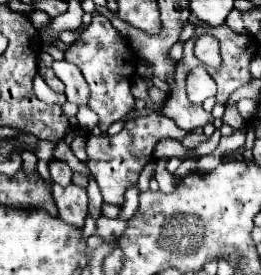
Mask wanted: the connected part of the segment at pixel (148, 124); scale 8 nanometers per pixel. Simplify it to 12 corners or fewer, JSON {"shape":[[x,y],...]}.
{"shape":[[165,115],[87,137],[87,167],[105,203],[123,207],[157,141],[187,135]]}

